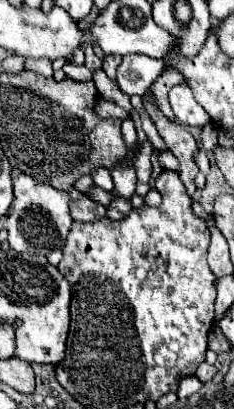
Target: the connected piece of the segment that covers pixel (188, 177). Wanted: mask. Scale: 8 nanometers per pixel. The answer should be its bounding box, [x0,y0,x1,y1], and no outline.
[143,101,199,195]

